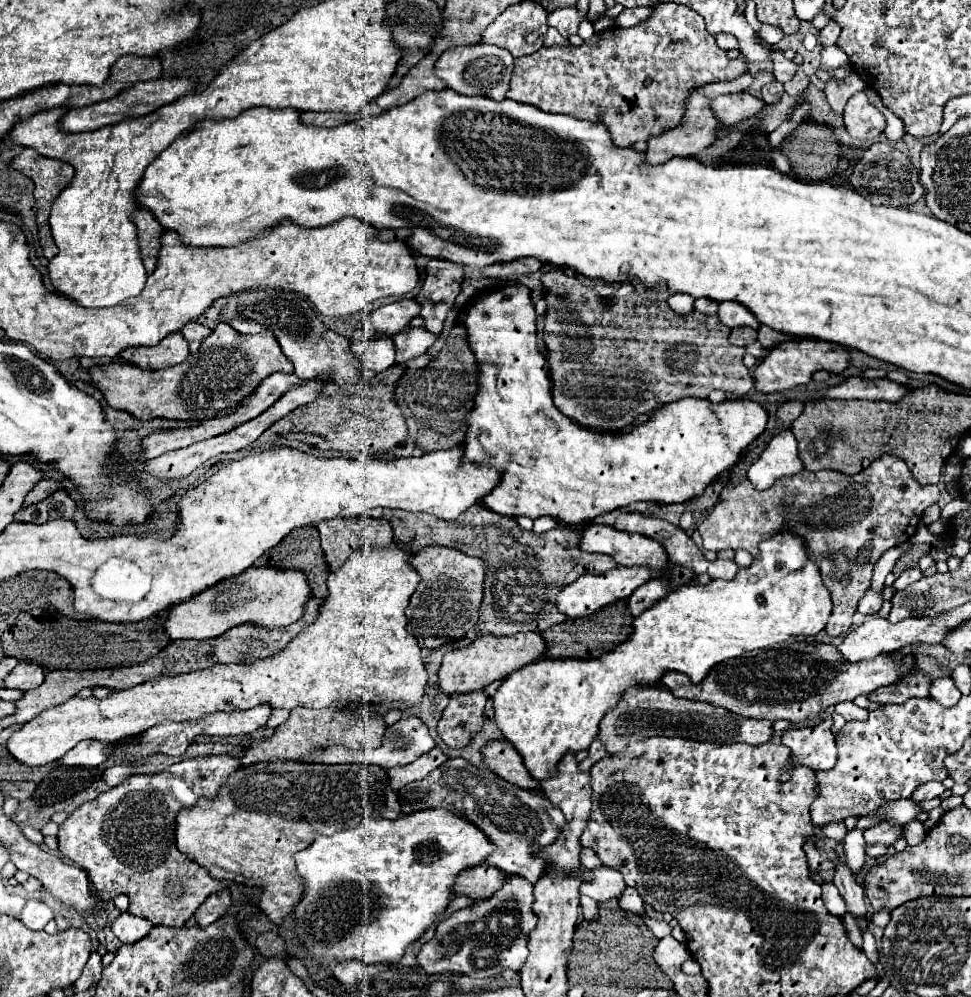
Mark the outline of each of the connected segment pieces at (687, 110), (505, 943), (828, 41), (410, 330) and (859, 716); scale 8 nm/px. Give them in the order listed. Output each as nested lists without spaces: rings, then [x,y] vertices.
[[[690,95],[686,99],[686,105],[684,105],[684,117],[682,117],[682,121],[676,127],[664,129],[660,135],[654,135],[654,137],[648,139],[646,161],[650,165],[658,165],[658,163],[666,163],[672,157],[690,157],[690,155],[696,155],[698,151],[702,151],[704,147],[708,147],[710,143],[714,143],[718,127],[720,127],[720,123],[712,115],[710,99],[702,97],[702,95]]]
[[[506,875],[504,885],[488,899],[478,899],[470,907],[454,911],[436,927],[434,937],[420,947],[418,963],[432,973],[464,973],[470,977],[496,977],[502,969],[520,971],[528,957],[528,933],[538,917],[532,913],[534,885],[520,875]]]
[[[832,19],[822,31],[820,31],[820,43],[822,45],[834,45],[836,39],[840,35],[840,25],[836,25],[836,21]]]
[[[408,325],[406,329],[402,329],[396,337],[394,337],[394,345],[396,345],[396,363],[404,363],[408,359],[414,359],[418,355],[422,355],[432,343],[434,343],[436,335],[430,333],[424,327],[412,327]]]
[[[848,701],[846,703],[838,703],[834,707],[834,711],[840,713],[846,721],[864,721],[866,715],[868,715],[866,709],[860,709],[860,707],[856,707],[854,703],[848,703]]]

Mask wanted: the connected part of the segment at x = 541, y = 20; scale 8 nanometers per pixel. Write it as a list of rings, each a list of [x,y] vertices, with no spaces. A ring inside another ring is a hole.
[[[534,1],[510,5],[484,33],[482,43],[506,47],[514,57],[538,51],[548,31],[548,11]]]

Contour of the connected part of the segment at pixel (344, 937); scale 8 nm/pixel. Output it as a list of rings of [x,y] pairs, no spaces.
[[[424,809],[424,811],[416,811],[416,813],[402,813],[398,819],[390,821],[390,819],[368,819],[362,821],[358,827],[352,829],[344,829],[338,831],[334,835],[318,835],[314,839],[314,843],[302,851],[296,853],[296,865],[298,865],[298,875],[302,877],[302,899],[296,903],[292,919],[294,919],[294,931],[298,935],[298,939],[302,941],[302,945],[308,949],[312,961],[320,967],[328,967],[330,963],[340,963],[340,961],[364,961],[370,965],[380,965],[380,963],[396,963],[404,957],[404,951],[416,943],[434,923],[440,915],[446,913],[450,901],[454,899],[454,883],[456,877],[470,869],[470,867],[478,867],[482,863],[486,863],[486,857],[494,851],[494,843],[486,837],[486,833],[482,829],[478,829],[474,823],[470,823],[466,819],[464,813],[456,813],[450,809]]]

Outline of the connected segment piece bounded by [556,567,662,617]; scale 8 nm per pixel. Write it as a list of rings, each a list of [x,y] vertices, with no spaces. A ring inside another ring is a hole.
[[[616,567],[616,569],[610,569],[602,575],[582,575],[578,577],[574,583],[566,585],[560,593],[558,593],[558,609],[560,613],[564,613],[566,617],[588,617],[592,615],[594,611],[602,609],[604,605],[610,605],[622,597],[630,597],[634,589],[638,589],[640,585],[644,585],[648,579],[654,579],[654,577],[660,577],[662,571],[650,571],[646,567]]]

